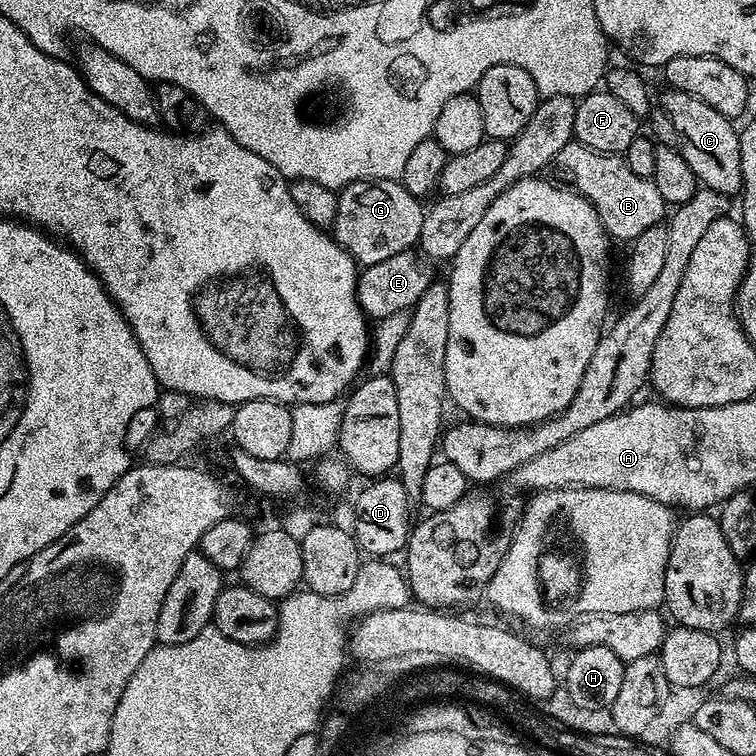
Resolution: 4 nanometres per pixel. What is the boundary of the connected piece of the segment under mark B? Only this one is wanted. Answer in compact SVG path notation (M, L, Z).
M573 138L566 146L562 146L562 150L558 150L554 164L572 179L571 187L591 202L594 210L598 210L598 218L602 218L604 228L613 241L630 242L638 238L642 230L650 230L650 226L661 223L665 219L666 205L662 194L658 194L658 186L653 180L638 178L638 174L634 174L634 170L630 170L630 166L624 161L623 155L615 152L595 152L590 150L590 146L579 144Z

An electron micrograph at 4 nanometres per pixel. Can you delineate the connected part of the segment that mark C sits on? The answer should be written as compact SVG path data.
M668 88L665 96L659 97L659 107L674 122L674 130L678 130L679 150L690 162L690 170L694 170L697 181L703 187L714 190L718 194L732 198L743 189L742 182L742 150L740 149L740 133L737 125L729 117L718 114L714 106L706 106L694 94L686 94L677 88Z

